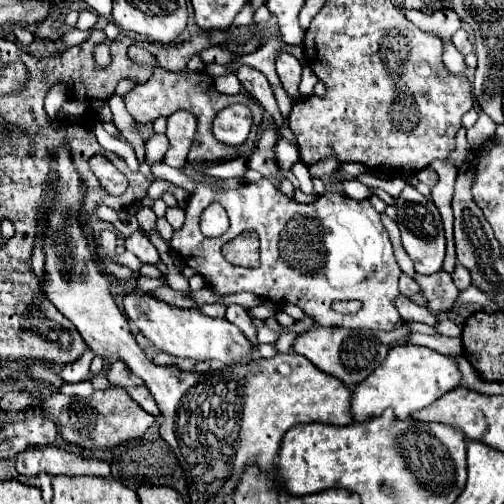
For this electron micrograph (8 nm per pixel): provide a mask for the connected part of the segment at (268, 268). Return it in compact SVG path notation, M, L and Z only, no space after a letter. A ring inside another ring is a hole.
M186 167L184 173L188 177L196 177L196 189L186 207L186 223L180 231L174 231L170 247L174 253L182 255L186 265L196 269L206 283L226 295L238 291L250 291L260 299L268 299L272 303L294 303L304 309L316 323L324 327L348 327L348 329L376 329L376 331L392 331L394 325L400 321L400 313L394 307L394 299L398 297L398 277L400 267L394 259L392 245L388 233L380 221L380 213L370 205L368 199L354 201L342 193L324 193L316 197L314 203L302 205L290 197L286 197L270 179L260 179L256 183L240 183L236 189L218 189L212 183L212 177ZM210 203L220 203L222 207L232 207L232 225L220 237L204 237L200 231L200 215ZM246 229L254 229L260 235L260 267L258 269L244 269L230 265L224 261L220 247L230 241L232 237L240 235ZM336 299L358 299L362 301L362 309L354 315L342 315L332 311L332 301Z

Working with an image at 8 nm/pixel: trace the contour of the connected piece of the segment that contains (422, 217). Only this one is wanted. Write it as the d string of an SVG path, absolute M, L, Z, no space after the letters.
M406 185L396 199L396 209L398 209L398 229L402 233L402 247L408 253L408 257L414 263L416 273L436 273L442 269L444 261L444 251L446 251L446 239L444 239L444 229L442 229L442 219L436 209L436 205L426 199L422 193L418 193L412 185Z

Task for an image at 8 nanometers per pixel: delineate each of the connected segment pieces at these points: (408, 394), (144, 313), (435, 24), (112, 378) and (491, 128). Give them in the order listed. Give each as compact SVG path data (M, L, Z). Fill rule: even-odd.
M402 345L390 349L386 361L362 383L352 389L352 417L356 423L368 421L392 407L400 419L408 419L412 413L428 407L444 393L460 385L462 373L454 359L418 345Z
M130 291L124 297L124 311L132 325L160 351L166 351L176 357L190 357L194 361L204 359L220 359L224 363L238 363L242 357L252 355L250 341L242 335L242 331L232 325L228 319L212 319L198 309L180 309L172 307L164 301L158 301L154 295L144 291ZM130 295L134 299L130 299Z
M396 5L400 11L404 11L404 17L418 25L422 31L428 31L432 35L438 35L442 41L450 41L452 33L460 29L460 17L452 9L436 11L434 15L424 15L422 11L410 11L404 9L404 5Z
M114 361L112 367L108 369L106 373L110 385L116 385L116 387L122 387L122 389L128 389L128 387L136 387L136 385L144 385L144 381L140 377L136 377L132 371L128 371L128 367L120 361Z
M480 111L480 119L476 121L476 125L472 129L468 129L468 147L472 149L484 141L490 141L494 137L494 131L496 131L494 121L486 113Z

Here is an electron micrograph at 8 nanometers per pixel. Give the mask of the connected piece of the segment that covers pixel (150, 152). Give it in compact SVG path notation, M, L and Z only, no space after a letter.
M152 135L146 141L146 163L152 165L152 163L162 161L166 149L168 149L168 137L166 135Z

